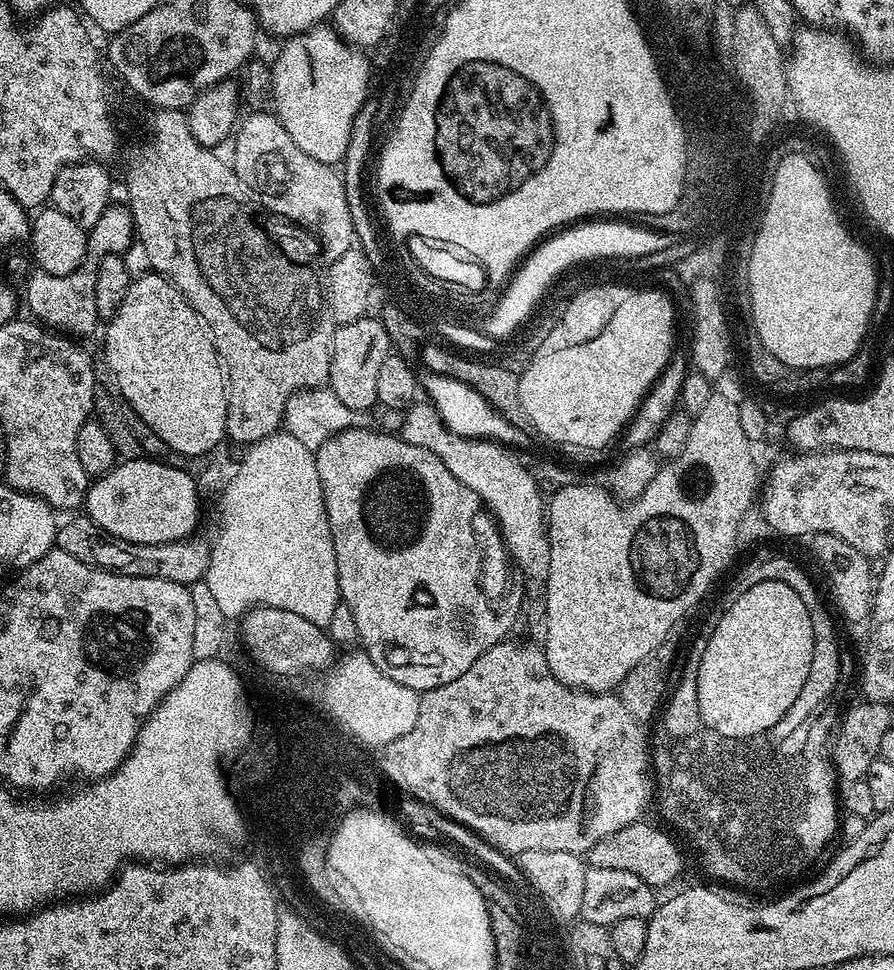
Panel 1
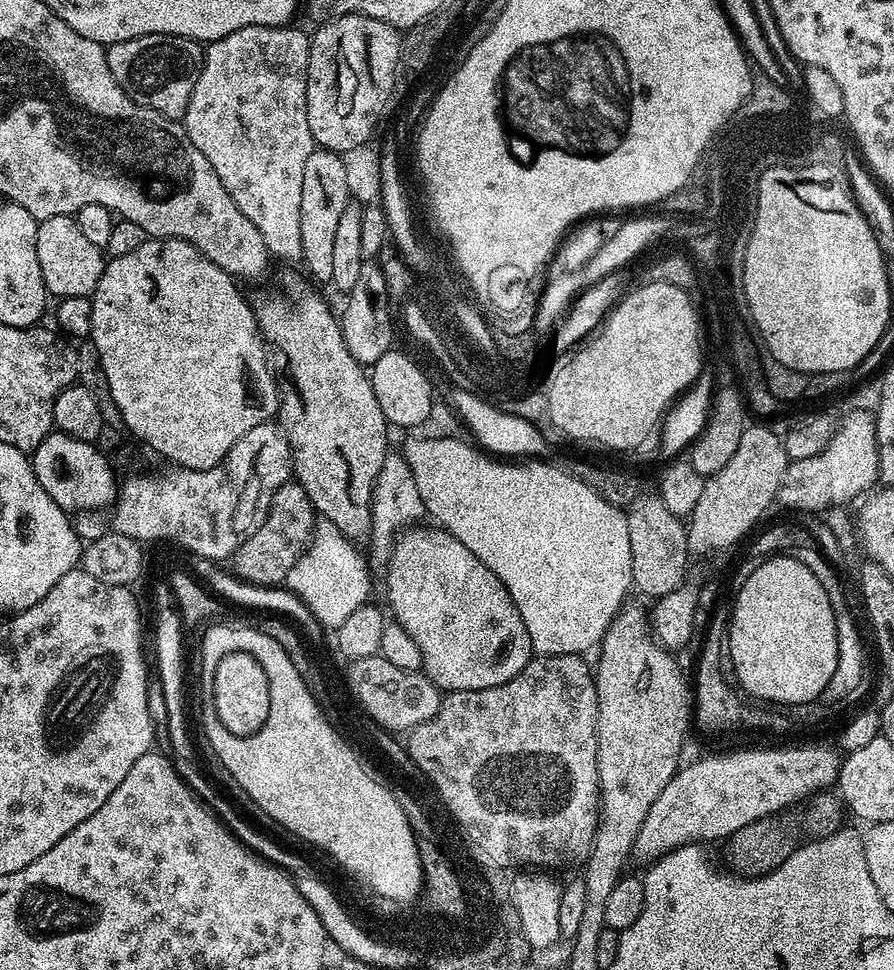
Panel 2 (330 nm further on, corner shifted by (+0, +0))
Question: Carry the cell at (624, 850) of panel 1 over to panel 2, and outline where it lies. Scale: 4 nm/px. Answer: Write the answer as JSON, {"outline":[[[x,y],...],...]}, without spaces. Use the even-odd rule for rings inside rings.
{"outline":[[[828,790],[818,792],[808,797],[806,806],[796,806],[791,810],[763,817],[750,826],[739,828],[733,836],[729,836],[726,847],[728,860],[733,864],[729,865],[745,878],[767,876],[778,866],[782,866],[782,862],[786,862],[786,858],[790,858],[790,854],[801,847],[806,838],[815,842],[824,839],[825,836],[833,836],[845,823],[844,816],[846,817],[846,809],[839,795]]]}

